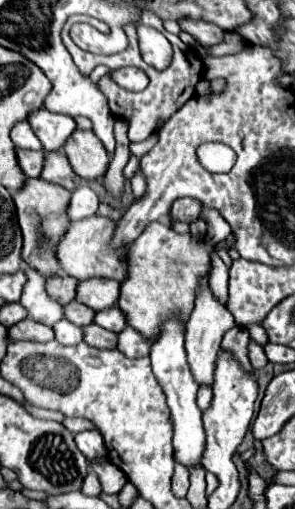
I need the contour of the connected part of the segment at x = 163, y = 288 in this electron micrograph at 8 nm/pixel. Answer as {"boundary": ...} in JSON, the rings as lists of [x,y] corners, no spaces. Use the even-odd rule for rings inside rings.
{"boundary":[[[152,221],[144,233],[128,247],[128,281],[122,281],[122,293],[118,307],[124,309],[128,317],[128,325],[140,329],[144,337],[152,341],[156,333],[156,321],[172,309],[172,305],[180,305],[184,313],[192,311],[192,301],[196,297],[196,285],[200,281],[200,273],[210,271],[210,253],[214,245],[208,243],[206,239],[196,239],[192,235],[180,235],[172,231],[168,223],[162,221]],[[168,261],[174,261],[182,269],[178,271],[168,271]],[[180,273],[180,277],[176,277]]]}

